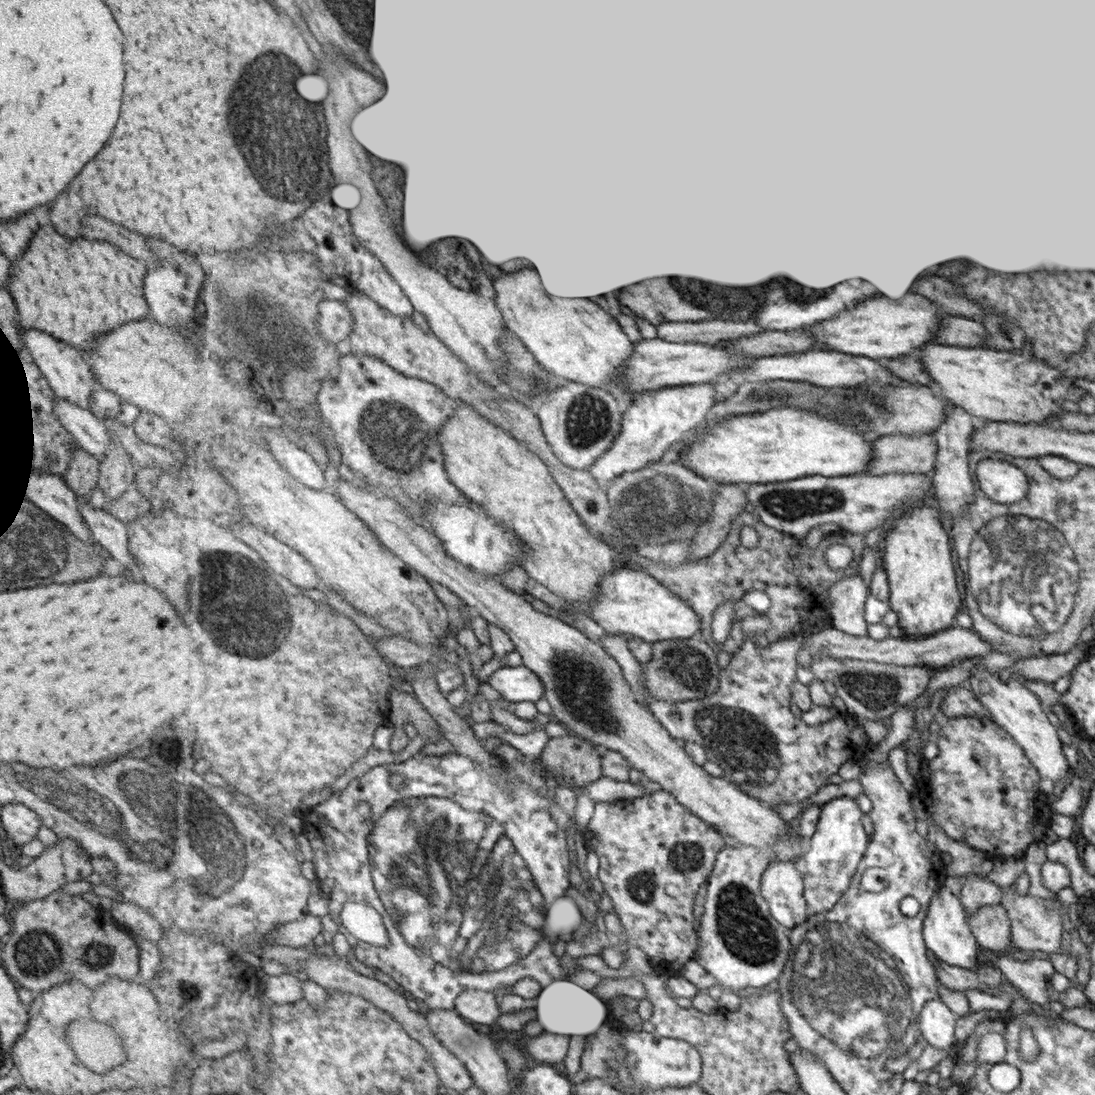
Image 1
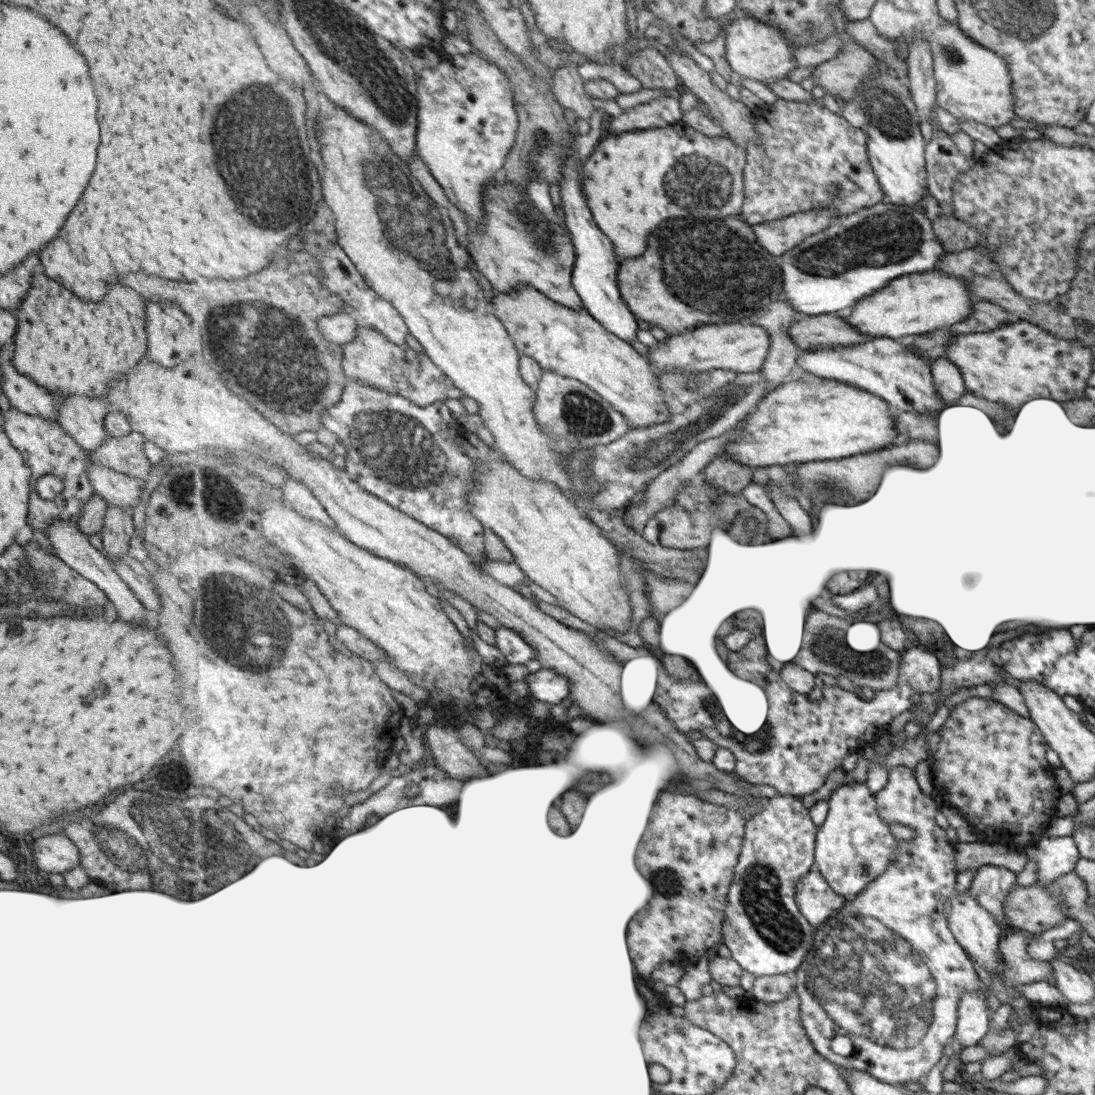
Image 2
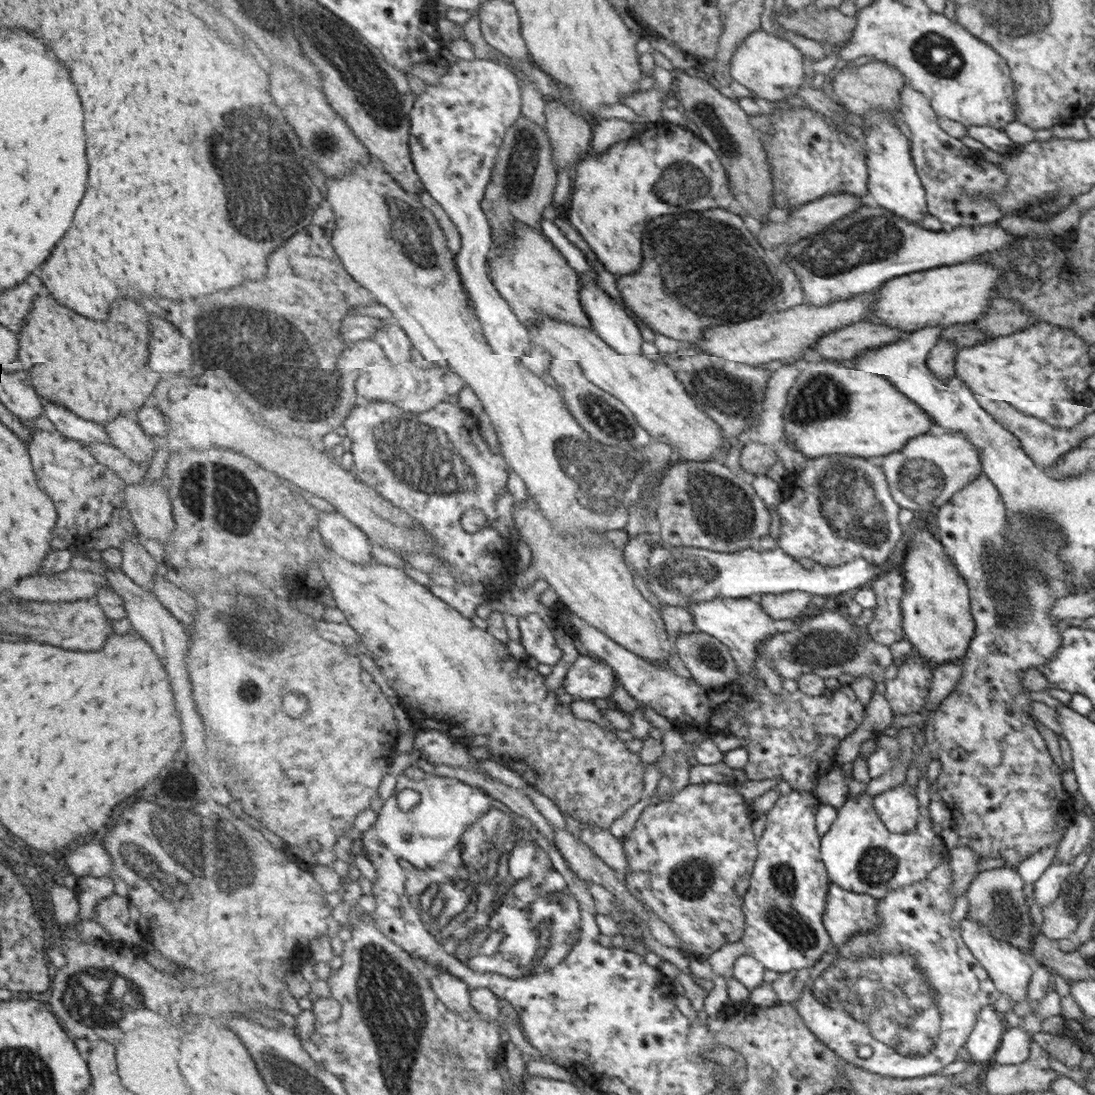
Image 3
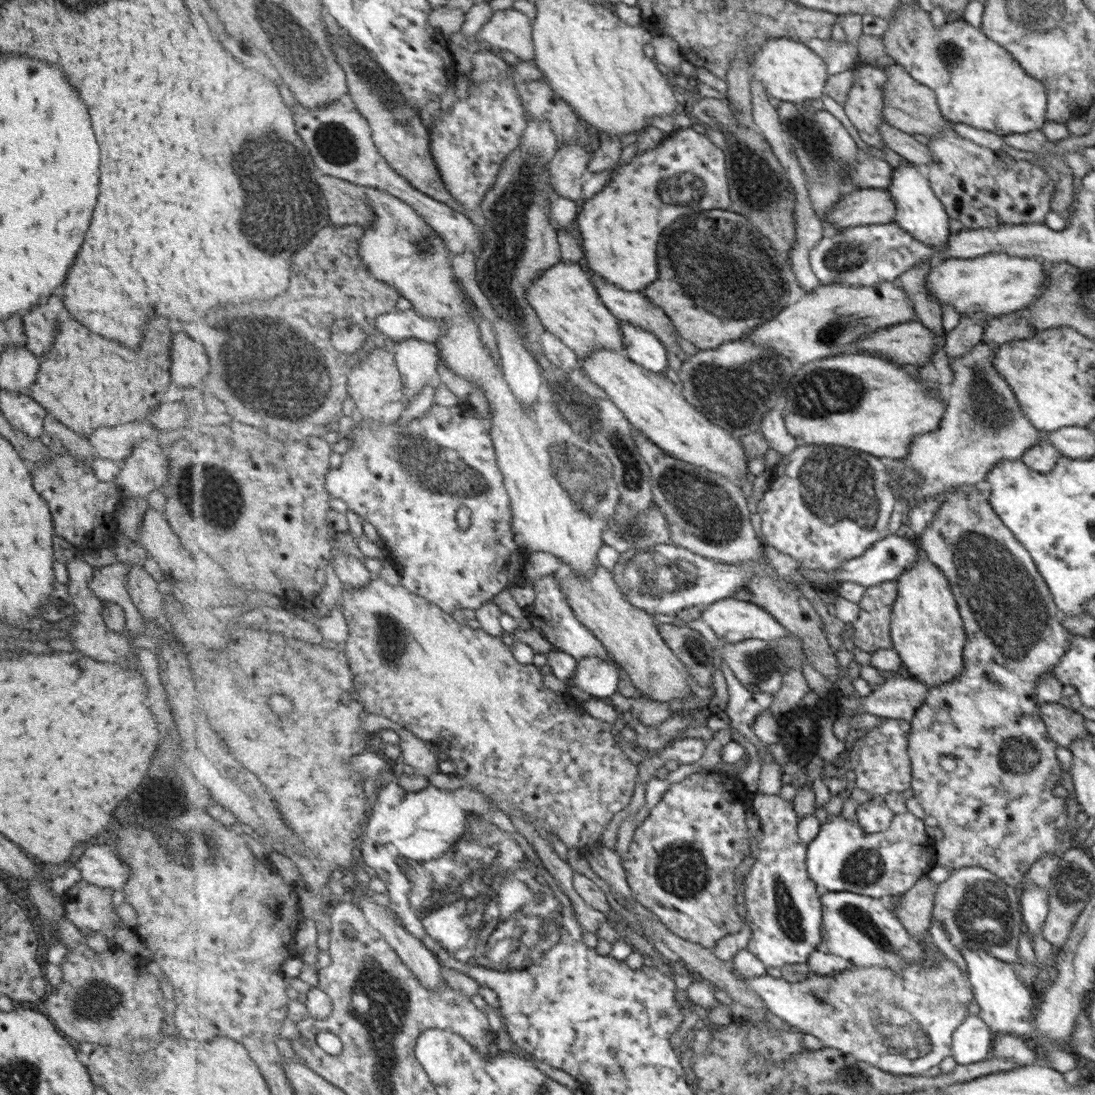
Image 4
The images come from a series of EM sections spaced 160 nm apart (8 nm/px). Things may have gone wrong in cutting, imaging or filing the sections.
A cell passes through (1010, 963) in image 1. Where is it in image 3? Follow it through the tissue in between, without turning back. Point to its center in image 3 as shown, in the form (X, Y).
(1094, 1000)

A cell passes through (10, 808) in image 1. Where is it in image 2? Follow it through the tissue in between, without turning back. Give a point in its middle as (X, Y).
(53, 854)

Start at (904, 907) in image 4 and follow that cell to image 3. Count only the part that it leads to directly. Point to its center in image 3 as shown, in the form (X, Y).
(964, 864)

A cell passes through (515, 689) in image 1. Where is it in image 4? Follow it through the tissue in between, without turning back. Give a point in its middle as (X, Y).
(597, 677)

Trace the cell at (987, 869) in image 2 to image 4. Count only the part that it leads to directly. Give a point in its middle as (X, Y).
(977, 910)

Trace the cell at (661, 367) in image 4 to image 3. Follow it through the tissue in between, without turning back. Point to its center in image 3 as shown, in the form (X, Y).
(610, 319)

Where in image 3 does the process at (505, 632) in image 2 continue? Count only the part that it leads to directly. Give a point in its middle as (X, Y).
(537, 638)

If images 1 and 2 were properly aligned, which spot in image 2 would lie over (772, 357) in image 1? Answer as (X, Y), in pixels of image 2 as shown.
(761, 345)

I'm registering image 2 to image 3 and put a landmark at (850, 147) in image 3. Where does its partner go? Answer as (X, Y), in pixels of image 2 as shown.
(861, 148)

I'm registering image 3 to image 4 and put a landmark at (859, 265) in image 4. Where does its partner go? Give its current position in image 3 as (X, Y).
(848, 264)

